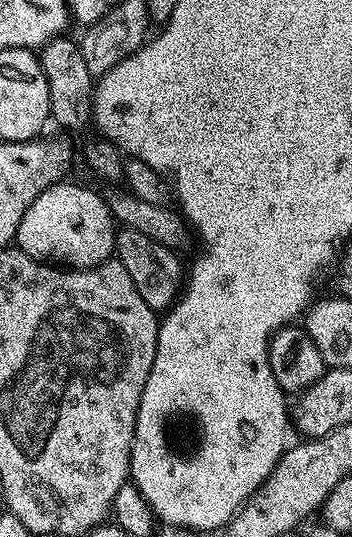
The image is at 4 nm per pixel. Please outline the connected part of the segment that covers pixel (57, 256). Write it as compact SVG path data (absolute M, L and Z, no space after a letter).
M70 181L57 182L32 200L28 212L24 212L24 220L20 220L16 246L37 262L90 270L111 261L115 253L116 223L101 193Z

